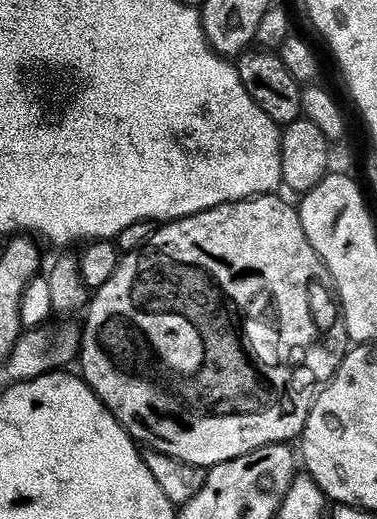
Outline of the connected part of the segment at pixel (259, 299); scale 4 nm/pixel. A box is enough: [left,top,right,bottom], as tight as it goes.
[79,194,330,470]

